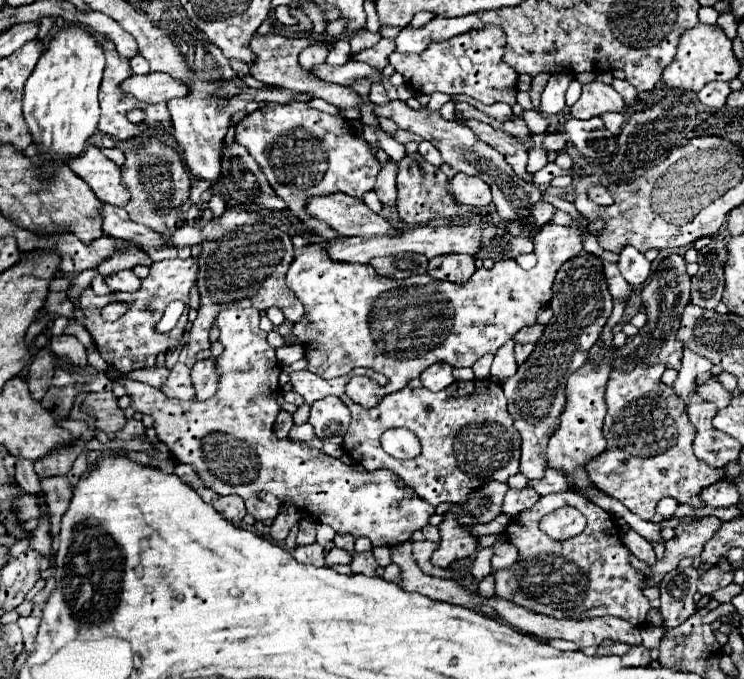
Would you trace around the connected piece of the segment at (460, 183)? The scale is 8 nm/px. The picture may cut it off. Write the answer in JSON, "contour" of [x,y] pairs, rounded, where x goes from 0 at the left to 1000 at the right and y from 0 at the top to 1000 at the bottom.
{"contour":[[[613,256],[602,268],[602,280],[613,289],[616,300],[624,303],[656,303],[661,297],[659,274],[629,256]]]}

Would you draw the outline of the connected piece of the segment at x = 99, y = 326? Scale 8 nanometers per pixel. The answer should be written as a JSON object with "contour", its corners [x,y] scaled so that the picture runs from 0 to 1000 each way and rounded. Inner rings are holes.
{"contour":[[[234,380],[234,383],[218,383],[218,386],[207,386],[202,392],[202,404],[191,412],[191,424],[180,433],[156,433],[148,430],[142,436],[132,436],[124,430],[124,424],[118,421],[110,433],[108,433],[108,445],[102,448],[105,457],[113,459],[116,465],[116,486],[121,489],[126,510],[132,513],[134,524],[159,548],[164,551],[175,551],[180,545],[196,542],[196,539],[207,539],[210,536],[210,524],[218,515],[228,515],[234,513],[237,501],[245,498],[245,492],[250,489],[250,474],[253,474],[253,462],[247,459],[242,474],[237,477],[237,483],[226,492],[215,492],[210,489],[210,477],[215,474],[223,451],[231,442],[245,442],[247,448],[253,448],[253,430],[263,415],[263,404],[266,404],[266,386],[261,380],[245,383],[245,380]],[[153,442],[167,442],[175,448],[175,457],[159,468],[156,474],[142,474],[134,465],[134,457],[153,445]]]}

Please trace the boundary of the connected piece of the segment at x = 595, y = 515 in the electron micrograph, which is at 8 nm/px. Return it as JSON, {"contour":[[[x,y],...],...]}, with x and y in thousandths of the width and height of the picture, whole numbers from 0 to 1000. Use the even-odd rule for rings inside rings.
{"contour":[[[769,722],[728,730],[715,748],[691,760],[677,784],[683,786],[683,798],[696,807],[696,828],[680,839],[661,842],[667,854],[667,881],[677,881],[712,901],[742,910],[785,913],[820,904],[855,922],[868,916],[874,887],[860,866],[866,845],[849,837],[844,825],[847,813],[833,795],[833,775],[828,775],[823,760],[798,739]],[[755,745],[777,748],[788,760],[790,775],[782,786],[761,798],[747,798],[723,778],[723,769],[731,757]]]}

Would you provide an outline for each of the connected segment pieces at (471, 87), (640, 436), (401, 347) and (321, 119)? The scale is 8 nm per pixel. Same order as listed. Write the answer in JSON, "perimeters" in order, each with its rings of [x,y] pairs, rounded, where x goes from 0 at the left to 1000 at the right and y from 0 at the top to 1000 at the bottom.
{"perimeters":[[[[651,38],[642,44],[632,44],[626,50],[610,53],[597,62],[578,65],[567,80],[540,80],[527,77],[522,91],[530,97],[535,109],[543,112],[546,124],[567,138],[624,138],[648,153],[694,150],[694,115],[696,109],[675,88],[680,68],[680,47],[672,38]]],[[[860,535],[847,548],[820,548],[815,566],[817,607],[809,630],[817,660],[788,686],[801,716],[809,716],[815,728],[833,736],[863,766],[876,763],[884,736],[895,730],[906,733],[911,742],[946,748],[949,742],[938,733],[941,722],[976,704],[973,689],[949,686],[949,680],[935,675],[930,663],[935,630],[927,624],[922,601],[906,580],[906,571],[887,560],[892,545],[892,536]]],[[[734,330],[715,351],[718,374],[723,377],[723,389],[712,398],[702,398],[688,383],[669,383],[659,398],[651,392],[640,398],[640,404],[624,421],[583,412],[575,404],[562,404],[546,412],[513,409],[495,389],[462,389],[446,386],[438,380],[438,371],[430,359],[417,359],[409,365],[398,365],[395,386],[387,395],[384,415],[398,433],[398,439],[409,448],[409,468],[403,471],[409,492],[390,489],[390,498],[382,507],[403,507],[409,510],[409,527],[414,533],[411,545],[427,551],[435,560],[462,554],[476,539],[495,539],[522,557],[519,577],[532,577],[546,568],[554,557],[562,557],[567,545],[586,533],[602,533],[610,542],[634,539],[651,521],[664,521],[680,501],[691,498],[691,492],[720,474],[720,462],[728,451],[734,451],[742,439],[742,418],[747,401],[755,395],[763,380],[782,374],[782,339],[761,336],[747,330]]],[[[358,150],[317,186],[317,209],[347,239],[371,286],[387,300],[387,309],[409,327],[414,342],[435,353],[446,353],[454,345],[435,327],[417,321],[417,315],[411,315],[411,297],[422,289],[452,283],[487,295],[489,283],[503,280],[511,253],[505,221],[481,197],[478,186],[462,171],[422,162],[409,150]]]]}

